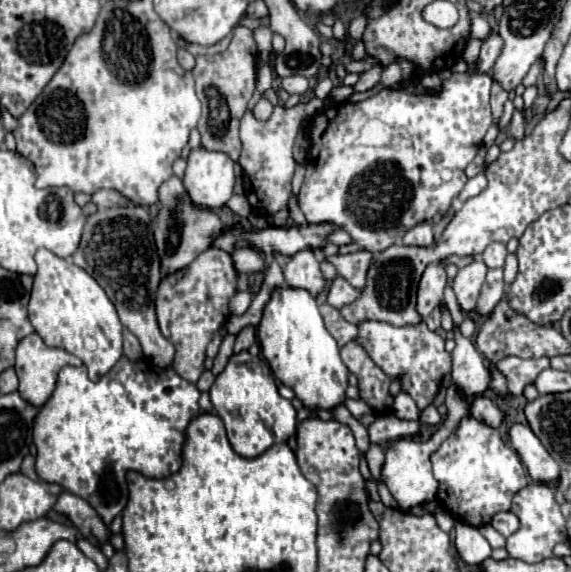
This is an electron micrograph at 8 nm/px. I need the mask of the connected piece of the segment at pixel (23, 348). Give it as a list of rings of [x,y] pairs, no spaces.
[[[36,332],[24,336],[16,346],[16,374],[20,378],[20,388],[18,388],[20,396],[24,400],[32,402],[36,408],[40,408],[50,398],[50,394],[54,392],[58,372],[64,366],[82,366],[82,362],[80,362],[80,358],[76,358],[74,354],[70,354],[62,348],[46,346]]]

